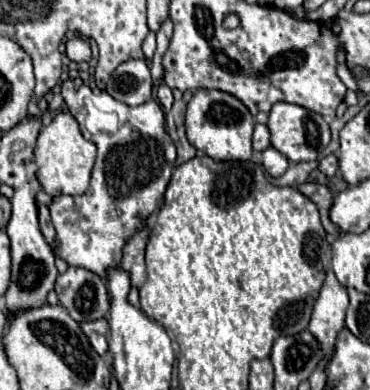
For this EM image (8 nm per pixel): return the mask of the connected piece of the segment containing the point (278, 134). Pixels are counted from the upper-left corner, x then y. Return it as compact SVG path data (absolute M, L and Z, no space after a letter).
M276 103L268 115L266 125L272 135L272 147L290 161L316 161L330 143L330 127L324 117L294 103Z

